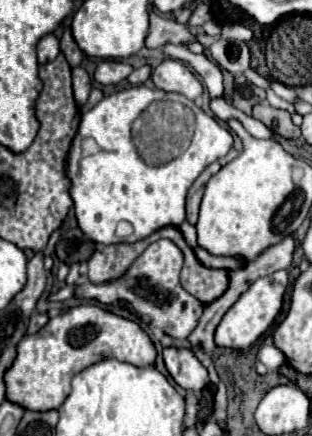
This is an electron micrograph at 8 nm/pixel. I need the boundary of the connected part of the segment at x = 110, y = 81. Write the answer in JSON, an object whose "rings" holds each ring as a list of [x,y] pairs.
{"rings":[[[101,61],[95,71],[95,81],[101,85],[117,85],[133,71],[125,61]]]}

